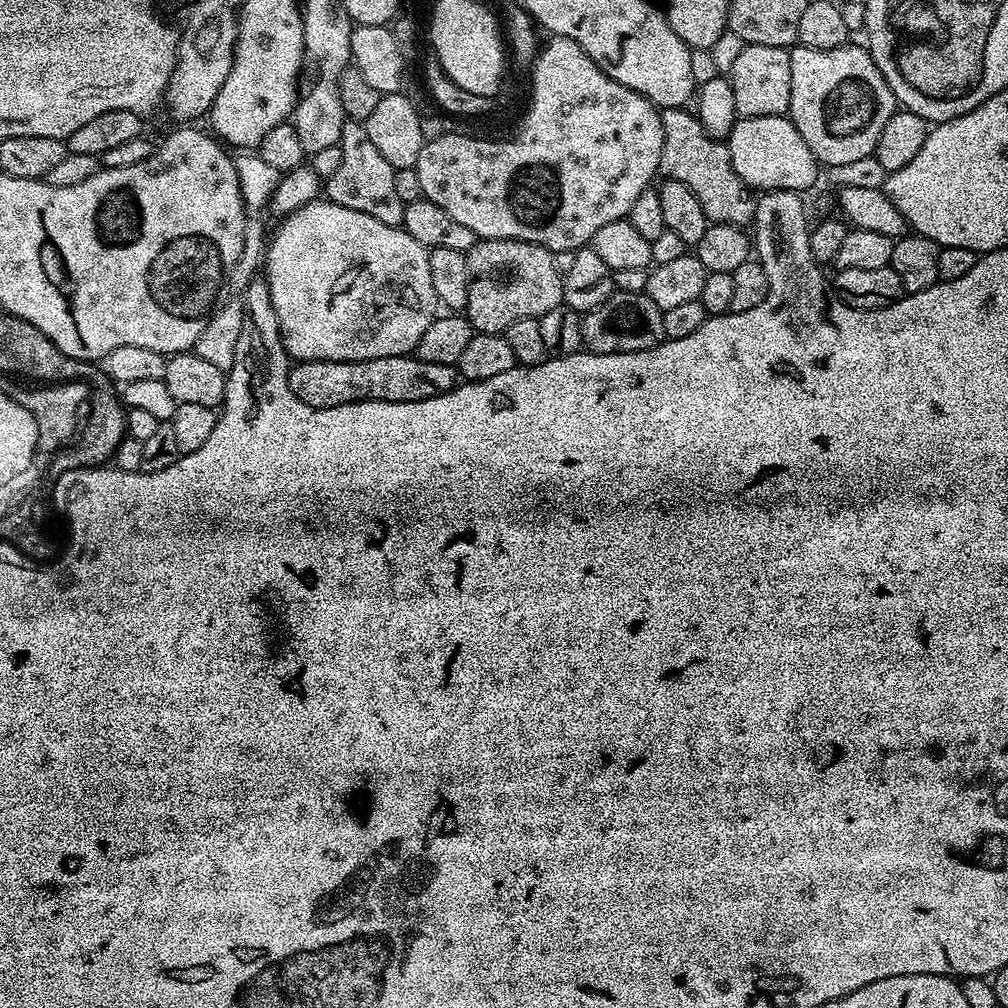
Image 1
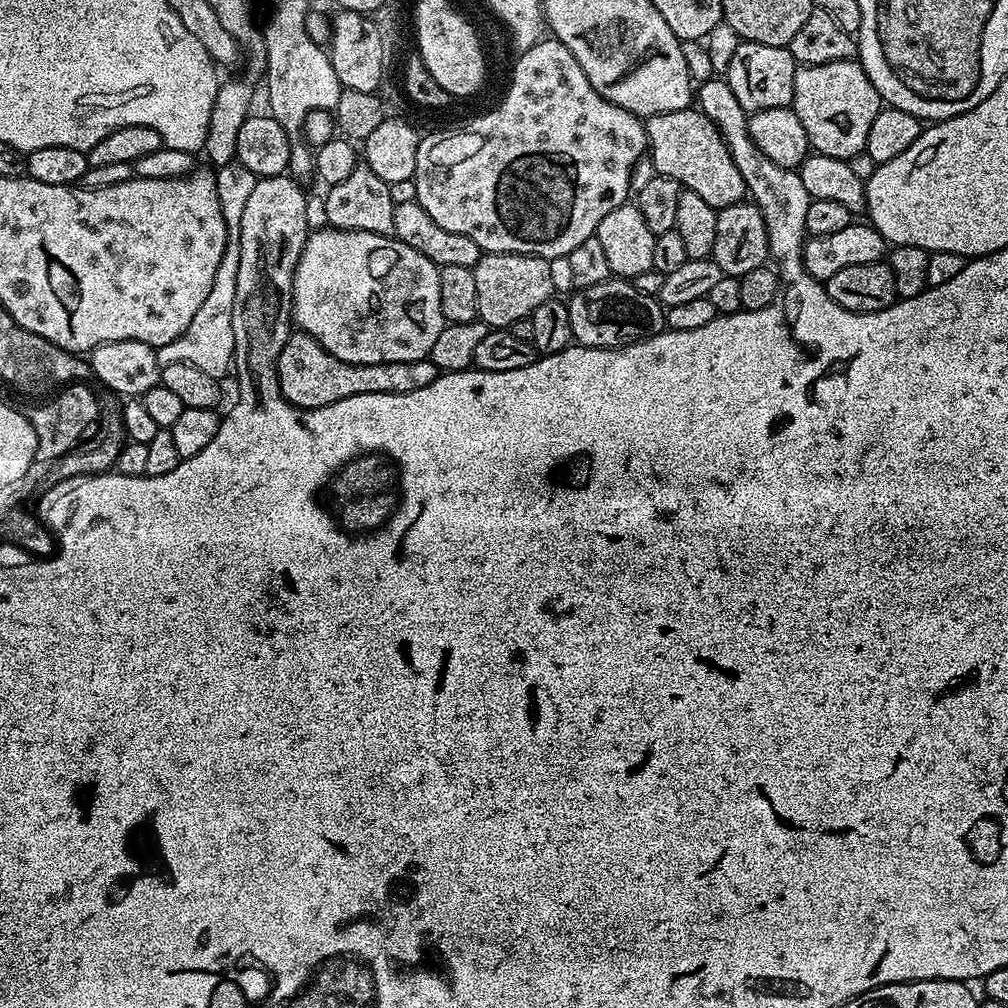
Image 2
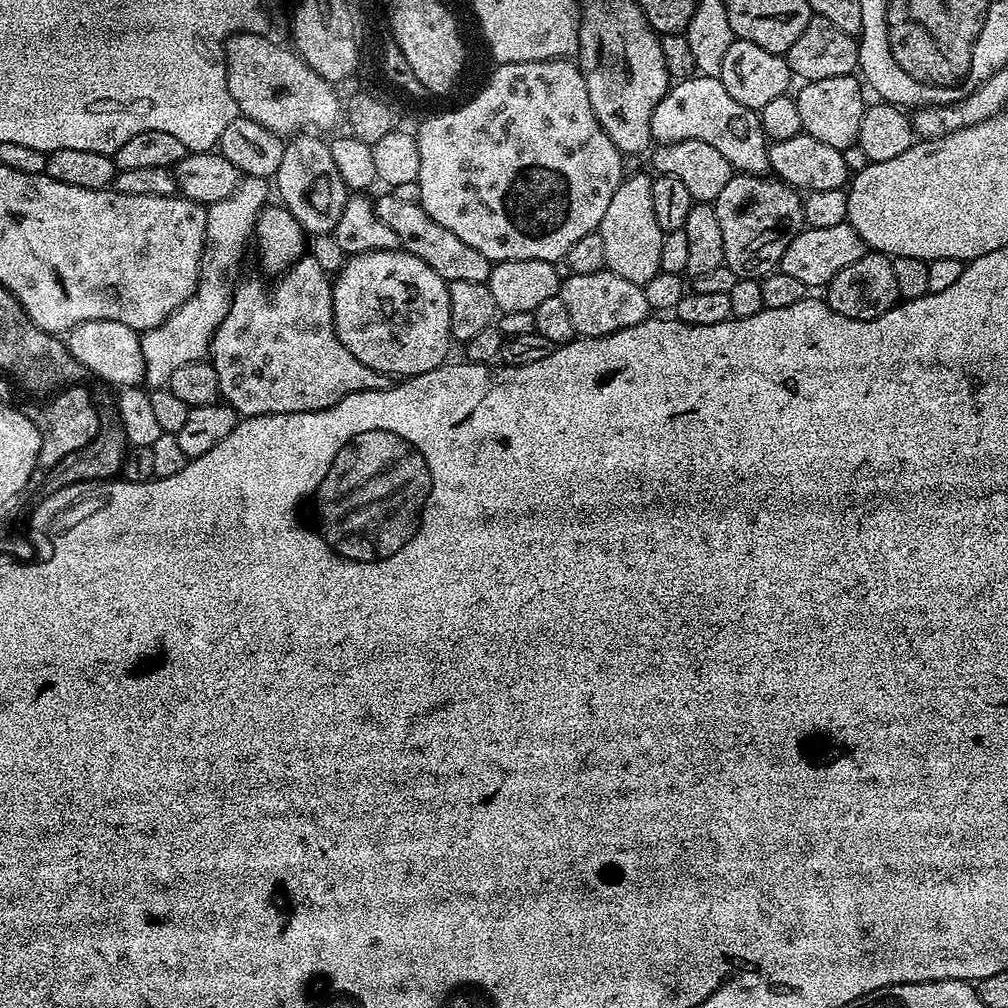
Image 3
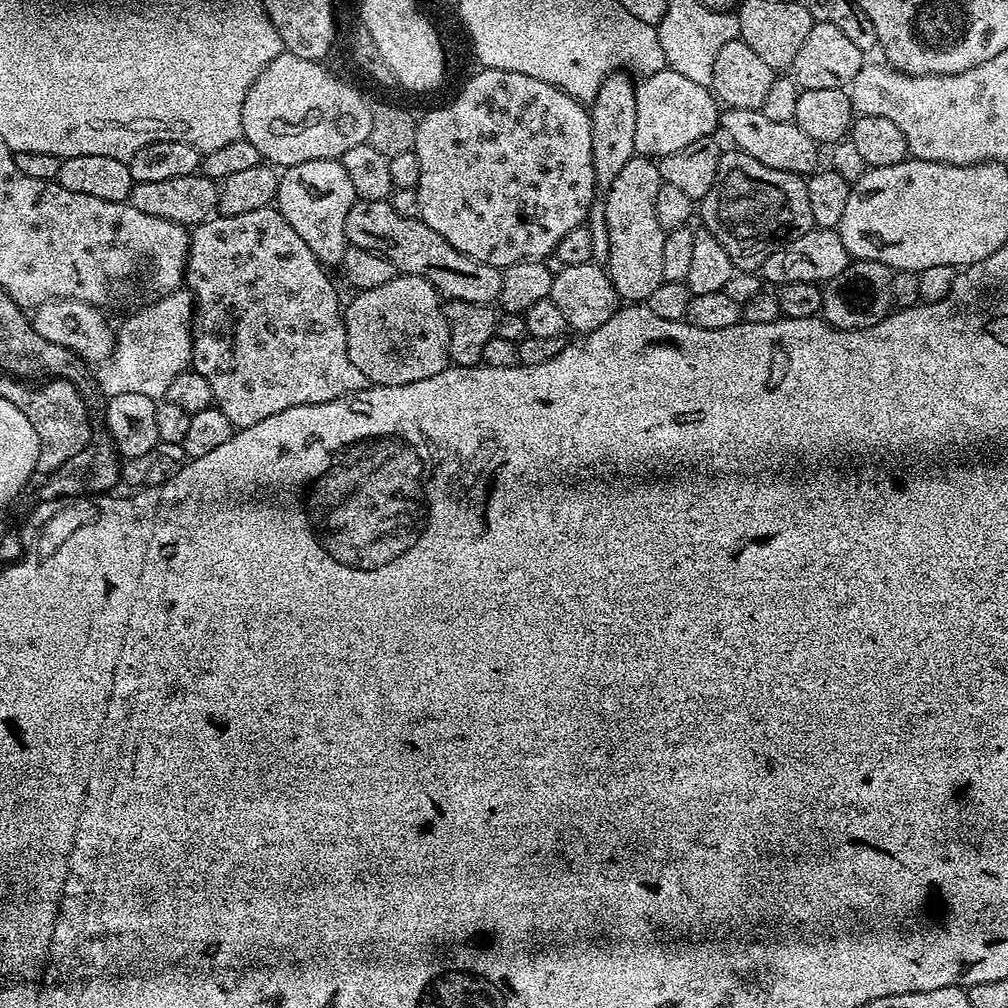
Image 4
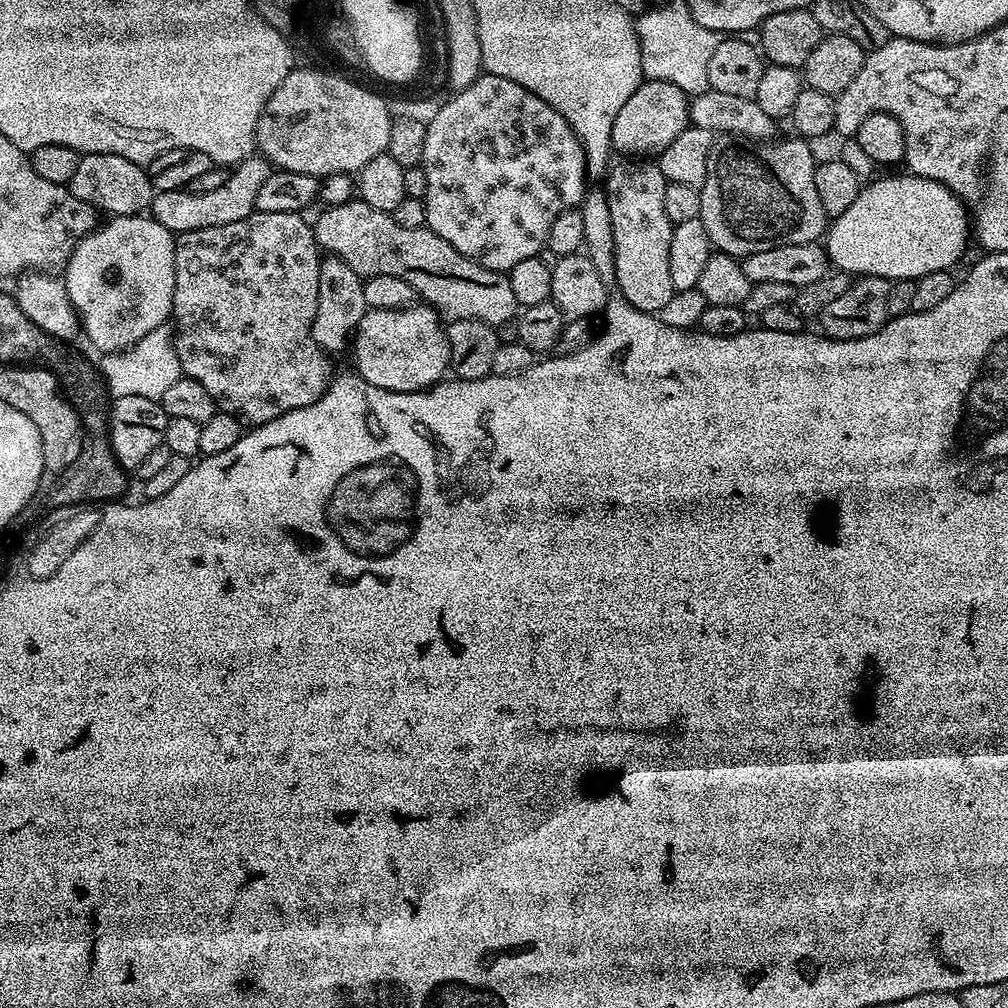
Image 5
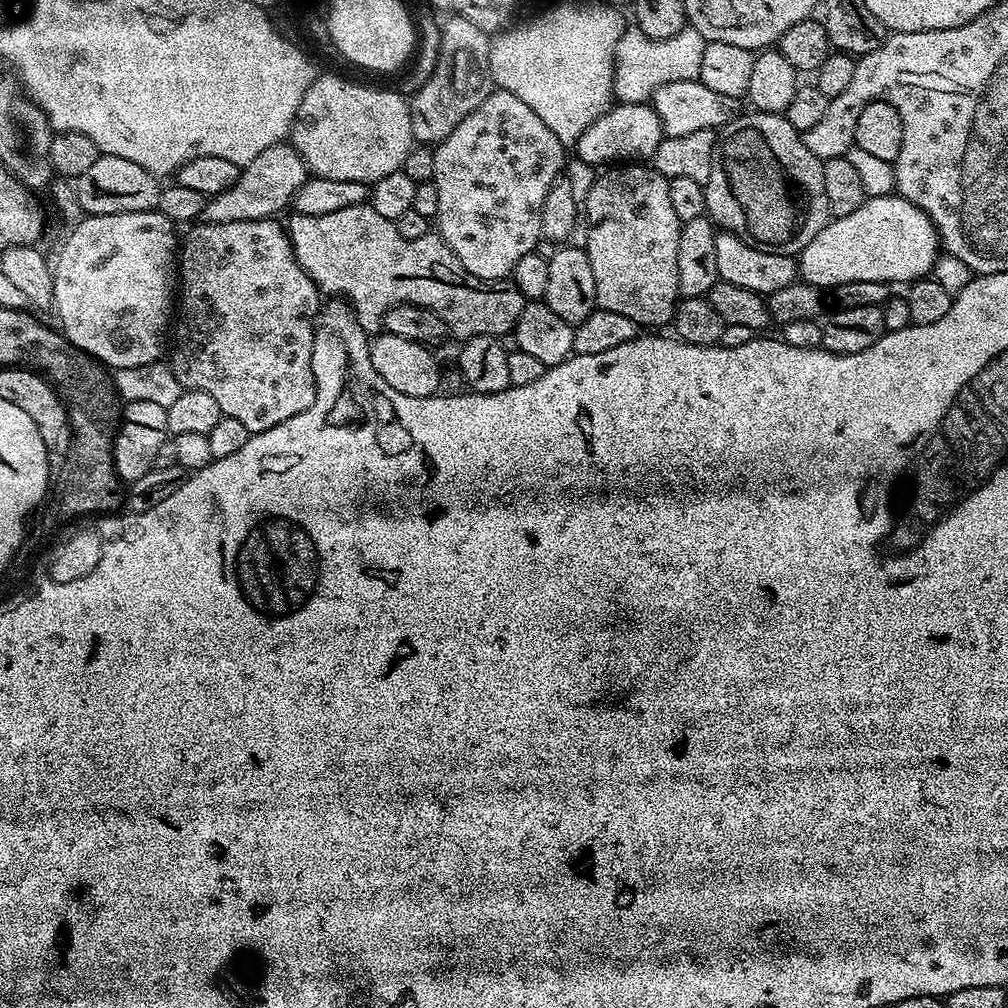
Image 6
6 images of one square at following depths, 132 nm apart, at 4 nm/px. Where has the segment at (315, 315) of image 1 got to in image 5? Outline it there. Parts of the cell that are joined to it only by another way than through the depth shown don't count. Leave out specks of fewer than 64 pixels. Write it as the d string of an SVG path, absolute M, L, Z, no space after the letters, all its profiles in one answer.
M420 302L411 308L374 308L365 312L350 344L356 355L355 375L370 382L370 386L391 392L423 392L441 383L450 368L448 333L441 320L435 308Z

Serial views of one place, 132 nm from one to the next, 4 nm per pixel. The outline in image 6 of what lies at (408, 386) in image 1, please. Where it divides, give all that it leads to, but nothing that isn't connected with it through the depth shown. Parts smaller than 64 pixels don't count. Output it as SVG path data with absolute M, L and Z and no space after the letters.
M269 218L221 224L196 222L188 229L190 230L185 236L183 233L182 243L178 248L178 319L174 324L176 349L172 352L172 360L170 359L172 373L176 376L181 389L206 390L206 394L211 394L214 402L218 402L221 413L230 418L238 418L238 422L246 426L249 434L270 430L286 422L286 418L302 414L302 410L306 410L314 402L316 393L316 379L312 369L312 329L316 326L316 317L322 311L322 293L310 278L310 274L306 274L306 270L298 266L287 227L279 219Z

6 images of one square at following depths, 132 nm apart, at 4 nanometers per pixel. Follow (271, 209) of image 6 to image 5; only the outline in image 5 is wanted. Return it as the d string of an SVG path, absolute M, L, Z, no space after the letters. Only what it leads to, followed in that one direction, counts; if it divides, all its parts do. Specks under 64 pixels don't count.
M251 154L236 164L229 171L226 182L215 190L194 193L179 188L155 193L152 197L150 215L174 234L206 230L206 226L226 226L226 222L242 222L242 218L256 211L258 190L262 190L262 182L266 182L266 178L273 171L273 165L263 156Z

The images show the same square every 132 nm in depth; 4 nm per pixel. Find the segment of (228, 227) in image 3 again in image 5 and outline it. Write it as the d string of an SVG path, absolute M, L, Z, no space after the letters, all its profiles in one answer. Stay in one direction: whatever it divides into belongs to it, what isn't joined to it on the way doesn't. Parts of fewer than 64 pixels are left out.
M167 327L155 328L146 334L133 348L124 352L110 352L99 361L100 375L104 377L104 385L108 387L113 397L141 396L151 400L159 400L166 389L174 386L182 375L178 354L176 353L176 341L173 333Z

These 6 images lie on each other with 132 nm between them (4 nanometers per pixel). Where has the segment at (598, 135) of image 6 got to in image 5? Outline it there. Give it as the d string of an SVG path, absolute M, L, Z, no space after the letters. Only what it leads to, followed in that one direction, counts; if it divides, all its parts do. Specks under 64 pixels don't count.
M649 80L640 84L638 90L622 106L612 126L612 145L615 151L636 158L658 156L670 146L678 134L689 125L690 100L683 90L666 81Z

